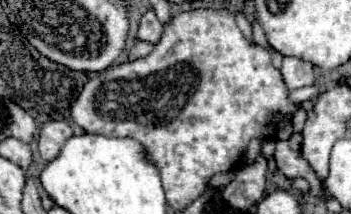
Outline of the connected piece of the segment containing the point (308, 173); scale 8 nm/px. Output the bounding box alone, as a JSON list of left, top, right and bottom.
[274,141,320,195]

